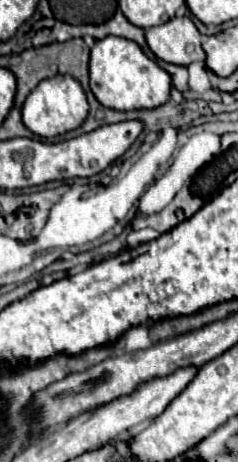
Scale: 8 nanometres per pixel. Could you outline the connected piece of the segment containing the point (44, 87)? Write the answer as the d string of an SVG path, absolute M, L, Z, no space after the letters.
M55 75L51 79L43 79L25 99L23 103L23 123L29 131L33 131L39 137L57 137L63 135L67 131L77 129L89 111L89 103L87 97L79 85L77 79L73 79L71 75Z

